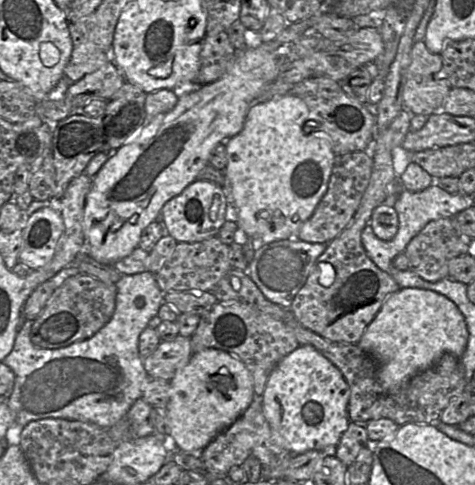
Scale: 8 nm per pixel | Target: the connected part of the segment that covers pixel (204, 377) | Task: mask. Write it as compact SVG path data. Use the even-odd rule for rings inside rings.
M215 348L193 353L169 384L171 396L165 408L167 424L174 444L185 452L200 452L205 448L246 411L255 395L252 376L245 364Z

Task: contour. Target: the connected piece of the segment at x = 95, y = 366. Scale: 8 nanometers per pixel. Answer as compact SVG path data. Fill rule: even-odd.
M149 271L123 275L116 287L113 316L88 339L62 348L44 349L31 342L33 321L23 323L12 351L3 360L15 374L7 403L16 424L24 428L34 420L60 418L110 427L126 415L135 401L141 399L149 375L139 354L139 336L164 304L164 293ZM137 298L144 298L142 308L135 305Z

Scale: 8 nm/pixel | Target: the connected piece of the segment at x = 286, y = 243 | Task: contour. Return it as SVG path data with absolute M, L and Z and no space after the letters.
M297 237L264 244L255 251L248 265L247 275L268 301L289 308L295 295L306 282L315 261L327 245L304 242Z

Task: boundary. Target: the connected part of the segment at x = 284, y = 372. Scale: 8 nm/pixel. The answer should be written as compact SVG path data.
M299 345L283 357L271 371L261 395L264 416L278 446L291 454L321 450L326 456L336 456L335 448L348 427L349 397L350 389L340 370L311 345Z

